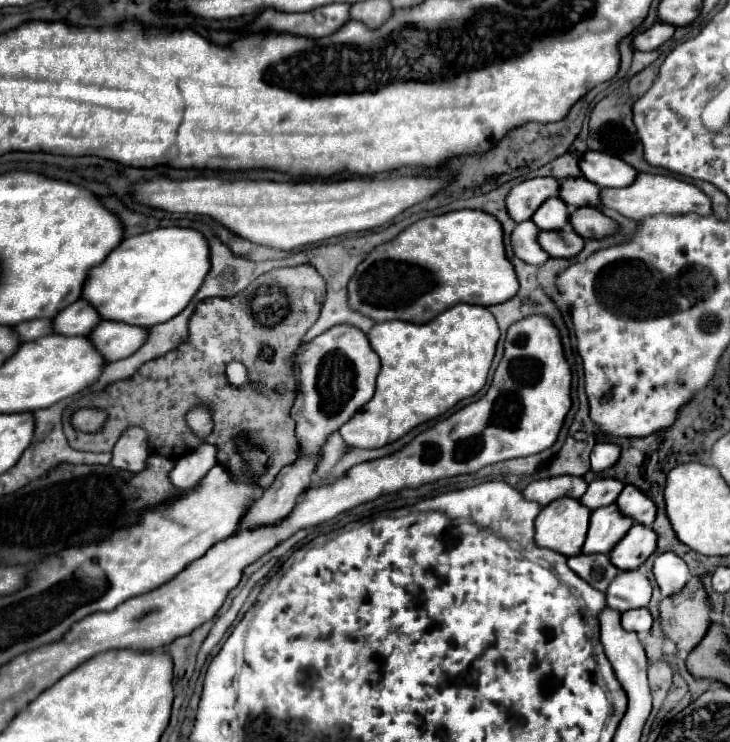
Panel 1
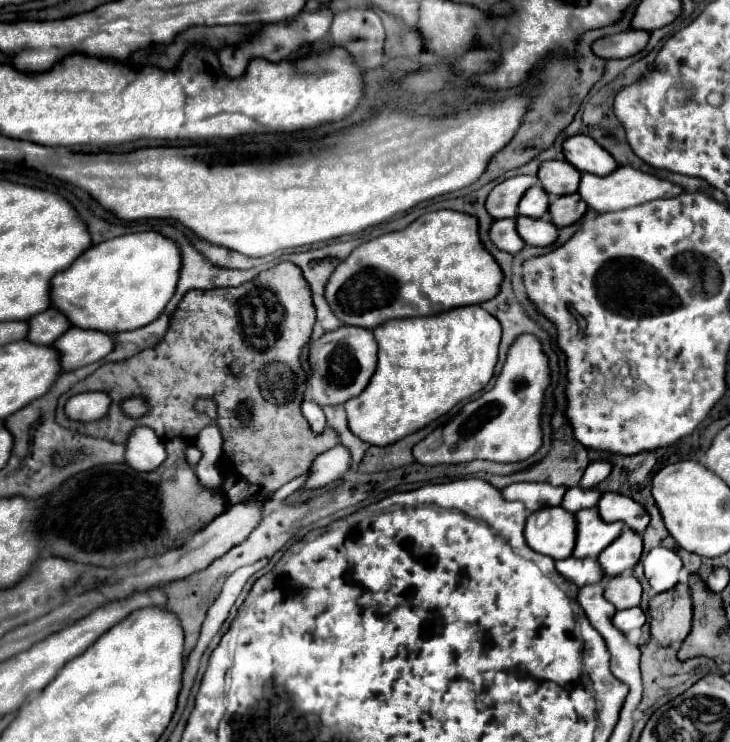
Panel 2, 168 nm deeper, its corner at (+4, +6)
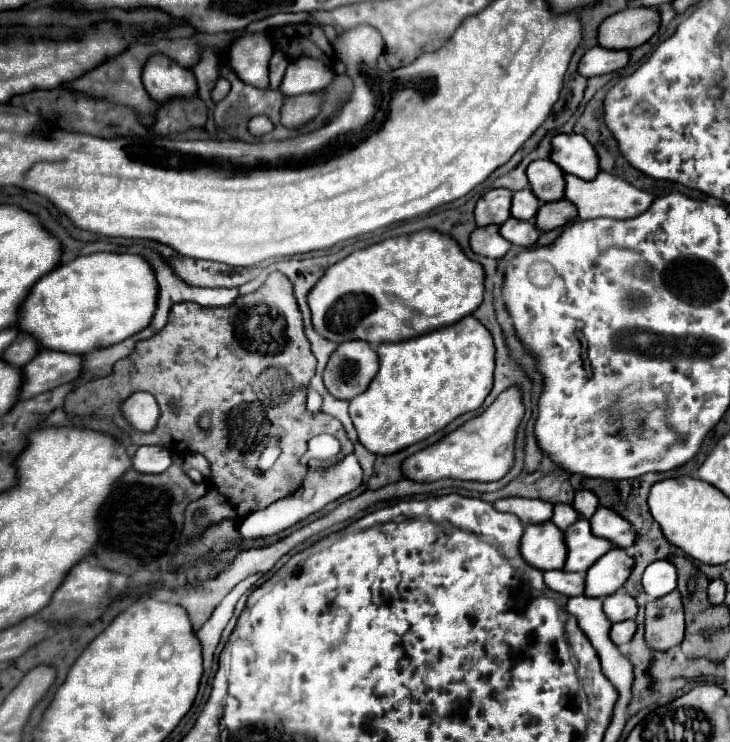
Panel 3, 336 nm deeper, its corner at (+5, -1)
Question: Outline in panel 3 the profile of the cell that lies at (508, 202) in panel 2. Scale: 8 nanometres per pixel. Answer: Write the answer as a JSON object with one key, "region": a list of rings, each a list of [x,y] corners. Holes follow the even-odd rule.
{"region":[[[495,188],[483,194],[477,200],[475,206],[475,222],[477,226],[489,226],[489,224],[503,224],[509,218],[509,206],[511,206],[511,190]]]}

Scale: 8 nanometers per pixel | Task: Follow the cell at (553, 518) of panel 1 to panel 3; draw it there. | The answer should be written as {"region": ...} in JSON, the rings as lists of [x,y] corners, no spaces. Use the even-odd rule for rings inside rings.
{"region":[[[531,524],[525,528],[521,538],[521,556],[533,568],[561,570],[567,550],[563,548],[563,532],[555,524]]]}

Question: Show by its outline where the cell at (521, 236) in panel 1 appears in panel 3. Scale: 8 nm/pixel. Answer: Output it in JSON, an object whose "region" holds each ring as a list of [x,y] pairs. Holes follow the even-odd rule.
{"region":[[[483,226],[475,228],[469,236],[471,250],[479,256],[489,256],[489,258],[503,258],[511,244],[499,234],[497,226]]]}

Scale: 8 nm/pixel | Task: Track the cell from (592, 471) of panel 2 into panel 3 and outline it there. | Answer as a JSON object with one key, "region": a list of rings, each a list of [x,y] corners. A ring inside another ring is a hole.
{"region":[[[579,490],[579,492],[575,494],[573,508],[579,512],[579,518],[589,520],[589,518],[595,514],[597,506],[599,506],[599,504],[597,504],[597,496],[595,496],[593,492],[589,492],[589,490]]]}

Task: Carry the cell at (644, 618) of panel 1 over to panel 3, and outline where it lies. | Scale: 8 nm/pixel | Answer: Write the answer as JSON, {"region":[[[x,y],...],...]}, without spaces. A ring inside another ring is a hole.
{"region":[[[625,620],[625,622],[619,622],[619,624],[613,624],[611,626],[611,640],[621,646],[625,642],[629,642],[635,634],[635,620]]]}

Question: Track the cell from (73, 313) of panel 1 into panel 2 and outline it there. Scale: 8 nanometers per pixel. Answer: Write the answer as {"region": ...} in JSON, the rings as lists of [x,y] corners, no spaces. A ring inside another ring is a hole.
{"region":[[[48,309],[38,313],[28,321],[28,341],[40,341],[40,345],[52,345],[60,335],[64,335],[72,323],[60,309]]]}

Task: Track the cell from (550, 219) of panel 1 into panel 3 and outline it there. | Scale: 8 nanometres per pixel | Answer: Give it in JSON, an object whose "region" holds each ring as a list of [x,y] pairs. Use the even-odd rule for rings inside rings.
{"region":[[[529,188],[517,190],[513,194],[513,200],[515,200],[515,202],[511,202],[511,216],[513,218],[519,218],[519,220],[533,220],[535,218],[535,212],[539,210],[539,200],[535,198],[535,194]]]}

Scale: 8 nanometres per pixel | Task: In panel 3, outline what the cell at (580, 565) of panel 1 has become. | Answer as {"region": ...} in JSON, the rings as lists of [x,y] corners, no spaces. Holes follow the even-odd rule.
{"region":[[[551,570],[543,574],[543,580],[549,590],[559,592],[563,596],[579,596],[583,592],[583,576],[579,572],[563,572],[563,570]]]}

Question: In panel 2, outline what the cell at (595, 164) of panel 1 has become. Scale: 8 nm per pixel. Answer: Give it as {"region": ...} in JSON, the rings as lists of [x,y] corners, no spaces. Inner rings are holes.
{"region":[[[588,135],[568,137],[564,143],[564,155],[566,161],[572,163],[580,173],[606,175],[618,167],[614,157],[610,157],[608,151],[600,149],[600,145],[596,145],[596,141],[592,141]]]}

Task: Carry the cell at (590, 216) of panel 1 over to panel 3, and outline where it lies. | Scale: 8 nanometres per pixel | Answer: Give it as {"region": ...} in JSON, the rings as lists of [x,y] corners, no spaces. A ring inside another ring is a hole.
{"region":[[[567,200],[547,202],[537,210],[535,224],[539,230],[553,230],[559,226],[565,226],[577,218],[577,208]]]}

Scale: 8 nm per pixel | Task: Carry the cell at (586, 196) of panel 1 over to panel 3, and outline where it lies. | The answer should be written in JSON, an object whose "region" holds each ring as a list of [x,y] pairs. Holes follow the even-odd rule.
{"region":[[[533,160],[527,166],[527,178],[533,194],[543,202],[563,198],[563,172],[551,160]]]}

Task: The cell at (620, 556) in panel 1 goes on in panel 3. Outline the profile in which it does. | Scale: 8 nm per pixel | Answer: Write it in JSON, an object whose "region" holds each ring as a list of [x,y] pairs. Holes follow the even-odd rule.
{"region":[[[611,548],[587,570],[583,594],[593,596],[593,598],[605,598],[617,592],[625,584],[633,564],[635,562],[625,550]]]}

